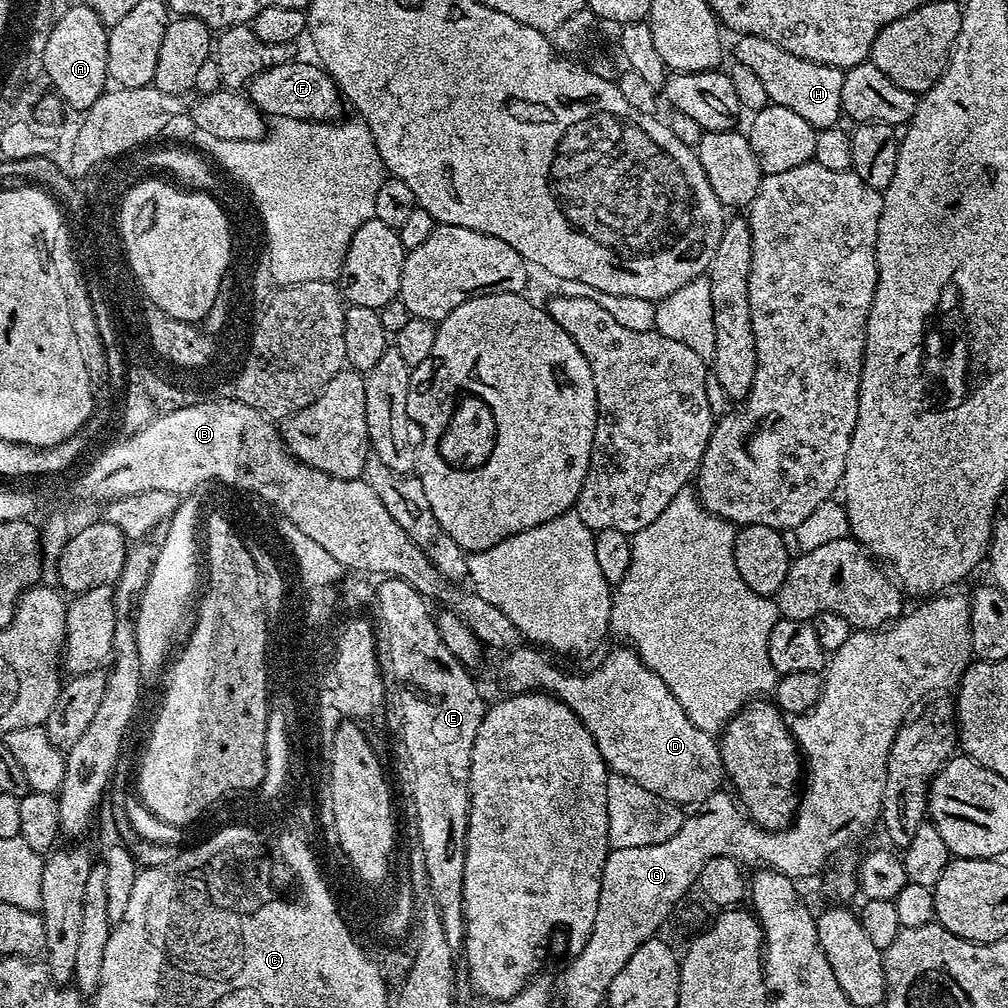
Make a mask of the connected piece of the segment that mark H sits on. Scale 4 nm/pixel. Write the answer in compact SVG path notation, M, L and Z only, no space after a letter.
M740 36L736 44L735 63L748 67L756 77L762 81L769 101L778 106L786 106L786 110L794 110L801 118L806 118L814 129L834 128L841 123L844 107L842 106L842 82L844 81L845 69L834 66L822 66L818 62L810 62L806 58L798 58L790 54L790 50L782 50L774 42L766 42L766 38L757 36Z

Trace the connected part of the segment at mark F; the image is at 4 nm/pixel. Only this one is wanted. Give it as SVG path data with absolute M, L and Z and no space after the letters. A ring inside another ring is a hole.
M297 58L258 74L248 84L246 89L248 99L252 100L254 106L258 106L268 118L339 121L345 115L346 101L336 84L336 79L319 63L311 63L307 64L303 58Z

